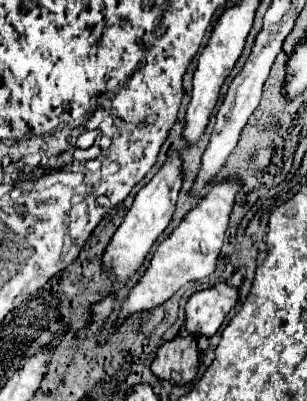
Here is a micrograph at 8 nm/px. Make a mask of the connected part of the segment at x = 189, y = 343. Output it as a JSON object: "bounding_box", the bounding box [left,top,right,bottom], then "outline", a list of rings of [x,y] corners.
{"bounding_box":[151,336,199,384],"outline":[[[175,336],[165,342],[155,356],[151,366],[153,374],[171,384],[187,384],[197,376],[199,368],[199,346],[195,336]]]}

